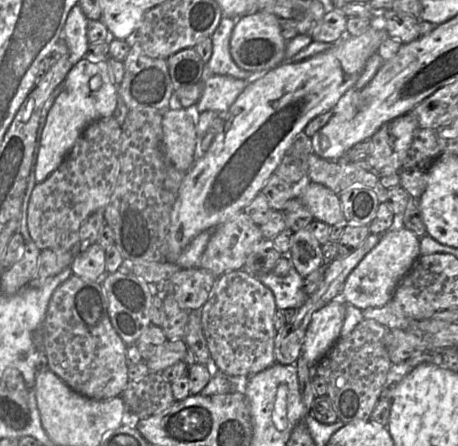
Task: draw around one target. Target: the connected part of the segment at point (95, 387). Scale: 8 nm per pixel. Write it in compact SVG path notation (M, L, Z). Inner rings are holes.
M71 275L53 292L44 326L44 351L49 370L85 397L107 400L122 395L129 382L127 345L112 326L101 281Z

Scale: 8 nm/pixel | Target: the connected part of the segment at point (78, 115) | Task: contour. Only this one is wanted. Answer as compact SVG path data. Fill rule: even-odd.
M84 57L72 66L42 131L37 152L36 183L45 181L61 165L79 136L92 122L113 116L118 96L118 85L112 80L107 60Z

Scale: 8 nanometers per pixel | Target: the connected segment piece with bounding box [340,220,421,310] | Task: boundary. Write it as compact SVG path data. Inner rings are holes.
M398 224L384 233L379 243L364 256L347 277L340 298L360 310L383 307L391 301L401 279L409 272L420 255L419 238Z

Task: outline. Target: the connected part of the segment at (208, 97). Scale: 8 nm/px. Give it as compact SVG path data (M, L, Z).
M206 73L207 77L201 79L203 92L196 104L197 112L212 110L218 114L227 113L249 82L231 76Z

